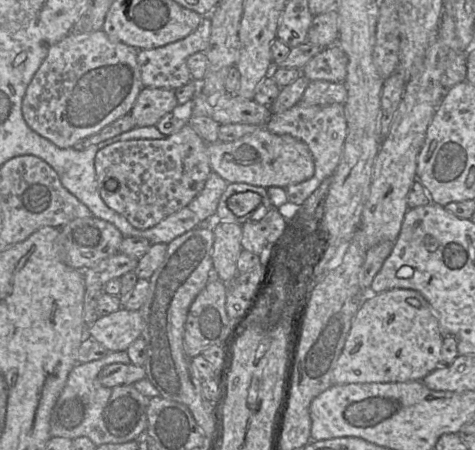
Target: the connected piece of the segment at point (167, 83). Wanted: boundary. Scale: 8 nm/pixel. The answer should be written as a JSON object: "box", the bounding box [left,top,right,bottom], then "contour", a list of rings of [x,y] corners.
{"box":[137,16,211,89],"contour":[[[202,16],[202,20],[195,31],[183,39],[154,49],[139,50],[137,61],[141,74],[141,81],[147,88],[178,89],[192,80],[187,66],[187,58],[197,52],[205,52],[211,35],[211,20],[209,16]]]}

